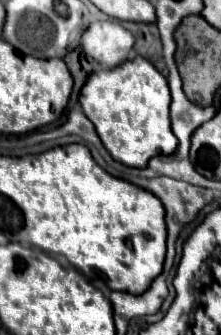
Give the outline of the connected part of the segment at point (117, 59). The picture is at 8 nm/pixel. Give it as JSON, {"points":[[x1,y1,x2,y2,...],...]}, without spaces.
{"points":[[93,22,81,40,83,52,103,68,115,68,123,64,129,58,133,44,133,34,117,22]]}

